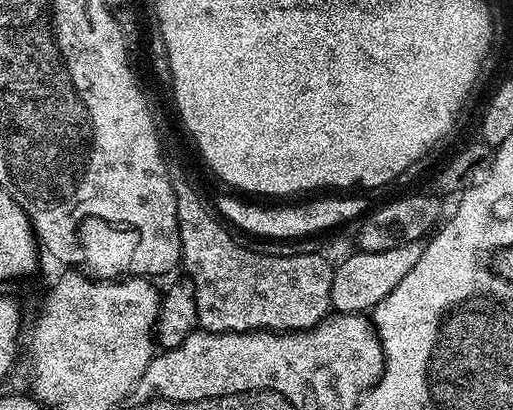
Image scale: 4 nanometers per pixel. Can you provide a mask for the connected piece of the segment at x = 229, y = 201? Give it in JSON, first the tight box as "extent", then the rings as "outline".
{"extent":[217,193,367,239],"outline":[[[234,193],[226,194],[230,195],[222,195],[218,199],[217,214],[231,228],[239,227],[250,235],[263,235],[266,239],[306,239],[309,235],[320,234],[321,231],[333,232],[338,229],[333,227],[338,227],[341,223],[353,224],[361,220],[367,210],[365,201],[357,199],[354,196],[357,194],[354,193],[322,193],[305,201],[290,201],[285,205],[267,205],[262,201],[247,201]]]}

